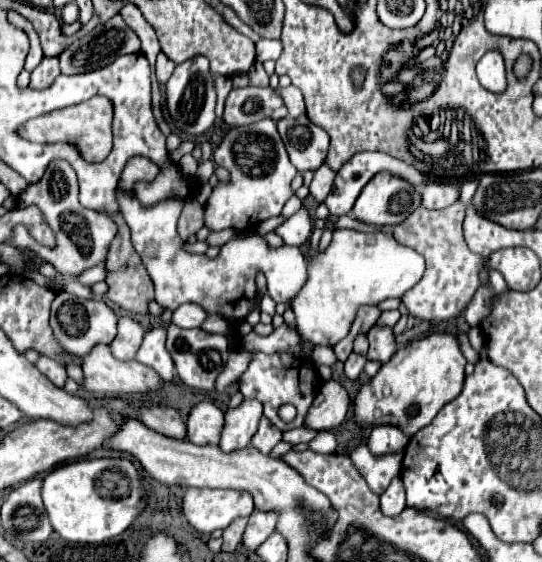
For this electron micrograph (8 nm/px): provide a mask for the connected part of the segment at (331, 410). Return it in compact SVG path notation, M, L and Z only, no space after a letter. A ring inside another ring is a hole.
M328 380L326 384L320 386L320 390L306 414L304 428L316 430L316 432L336 428L346 418L348 404L350 404L348 392L338 382Z

